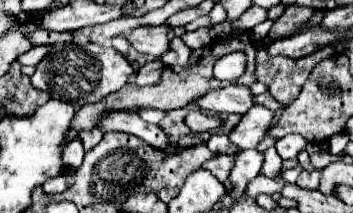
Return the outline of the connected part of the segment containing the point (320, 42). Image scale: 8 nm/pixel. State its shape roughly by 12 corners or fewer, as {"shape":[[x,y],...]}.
{"shape":[[315,26],[277,40],[267,50],[273,56],[303,58],[333,42]]}

